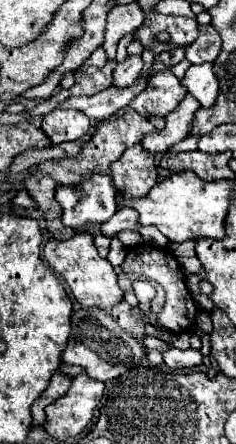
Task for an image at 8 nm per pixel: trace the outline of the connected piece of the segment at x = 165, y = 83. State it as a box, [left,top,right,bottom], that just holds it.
[126,68,186,118]

